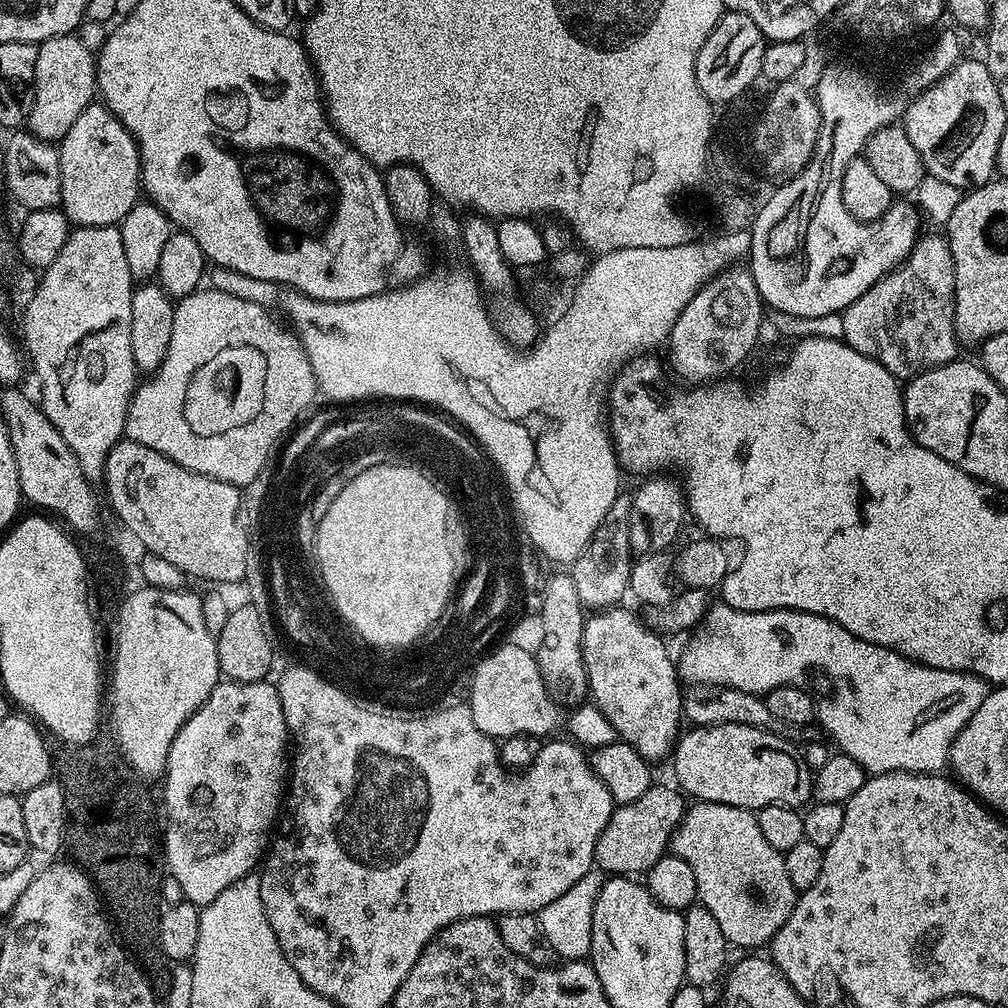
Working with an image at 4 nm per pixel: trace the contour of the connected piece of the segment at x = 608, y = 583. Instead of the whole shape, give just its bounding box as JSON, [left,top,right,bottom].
[570,490,634,610]

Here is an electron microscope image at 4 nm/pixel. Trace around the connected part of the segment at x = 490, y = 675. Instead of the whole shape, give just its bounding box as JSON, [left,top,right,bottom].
[468,642,562,740]

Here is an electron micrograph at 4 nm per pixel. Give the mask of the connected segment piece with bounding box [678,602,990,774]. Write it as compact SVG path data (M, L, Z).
M716 602L709 607L708 612L700 620L695 628L691 629L687 637L688 645L678 652L678 675L685 685L688 686L711 686L714 688L733 688L742 692L749 692L755 696L764 696L770 690L778 686L798 686L798 690L806 690L811 694L816 702L815 719L820 720L820 724L828 732L836 732L836 744L841 753L850 758L858 766L862 766L865 773L875 774L878 772L931 772L939 773L940 768L949 763L948 755L952 749L952 743L957 734L970 722L974 710L982 706L982 702L988 697L989 685L981 680L979 676L974 676L970 672L951 672L941 668L931 668L925 664L918 664L914 660L903 656L901 652L890 650L886 646L878 646L850 634L842 625L835 624L833 620L828 620L818 614L809 612L795 612L789 608L775 608L769 612L747 612L746 610L734 610L730 605L723 602Z

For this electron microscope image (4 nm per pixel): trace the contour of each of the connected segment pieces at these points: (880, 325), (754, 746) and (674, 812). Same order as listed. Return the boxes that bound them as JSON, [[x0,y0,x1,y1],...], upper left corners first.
[[842,235,957,382],[670,726,813,810],[594,782,686,876]]

